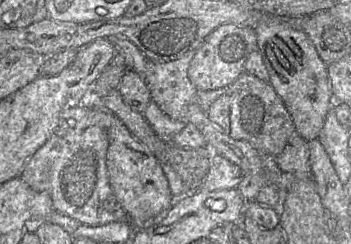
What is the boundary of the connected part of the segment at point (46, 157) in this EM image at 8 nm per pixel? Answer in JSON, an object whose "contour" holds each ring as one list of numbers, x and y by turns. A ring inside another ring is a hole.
{"contour":[[68,106,61,112,57,127,51,137,27,161,21,172,21,179,33,190,48,193,56,211,78,220,81,224,96,226,127,221,128,215,117,200,109,181,107,129,111,122,112,113,103,108]]}

